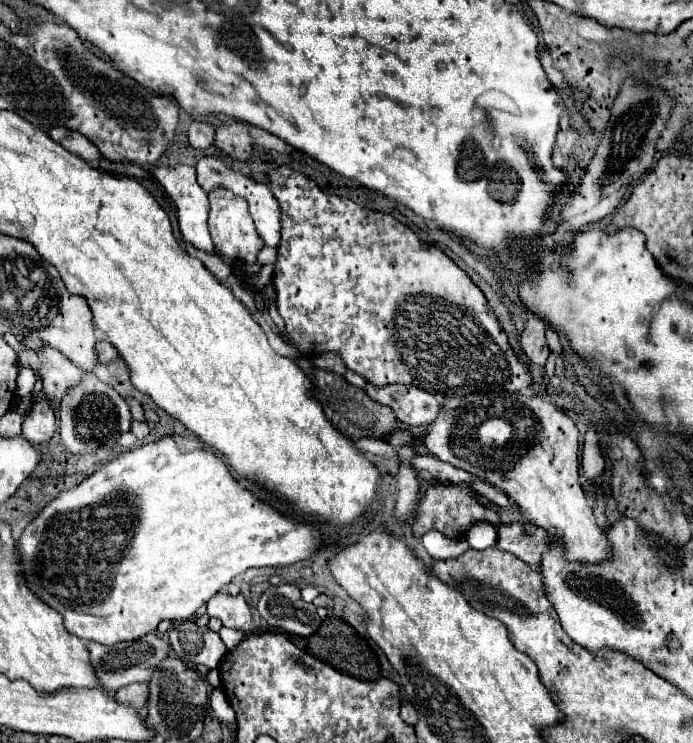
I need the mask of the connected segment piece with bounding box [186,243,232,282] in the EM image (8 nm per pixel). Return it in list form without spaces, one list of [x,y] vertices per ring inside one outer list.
[[[186,243],[186,250],[189,255],[198,258],[205,264],[205,267],[213,273],[217,279],[221,282],[225,282],[231,275],[232,268],[227,265],[219,256],[213,256],[213,254],[205,254]]]

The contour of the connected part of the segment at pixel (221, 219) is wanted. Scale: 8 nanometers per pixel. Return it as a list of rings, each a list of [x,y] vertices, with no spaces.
[[[223,188],[209,192],[209,202],[211,202],[211,210],[209,210],[209,232],[213,238],[215,248],[231,258],[231,260],[241,260],[247,264],[255,262],[257,252],[263,248],[263,242],[259,240],[255,226],[253,226],[253,218],[247,210],[247,202],[239,196],[235,196],[233,192],[227,192]]]

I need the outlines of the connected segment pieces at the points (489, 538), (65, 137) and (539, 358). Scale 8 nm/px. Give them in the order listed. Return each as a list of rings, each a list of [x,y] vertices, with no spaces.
[[[473,524],[467,530],[467,542],[475,550],[487,550],[497,544],[497,528],[491,524]]]
[[[53,126],[53,128],[49,130],[49,136],[55,138],[65,150],[81,156],[83,160],[89,160],[89,162],[101,160],[99,150],[97,150],[85,136],[81,136],[81,134],[75,132],[75,130],[69,130],[69,128],[65,128],[65,126]]]
[[[529,314],[529,322],[521,334],[521,348],[533,364],[537,364],[539,368],[545,366],[549,358],[549,346],[545,342],[545,324],[533,314]]]

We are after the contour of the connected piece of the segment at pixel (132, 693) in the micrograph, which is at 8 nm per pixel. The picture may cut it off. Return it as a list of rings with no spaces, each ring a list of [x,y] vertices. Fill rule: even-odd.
[[[141,682],[141,684],[131,684],[131,686],[123,686],[121,690],[115,692],[115,700],[119,700],[125,706],[131,706],[137,710],[137,714],[141,716],[143,722],[147,722],[147,696],[149,696],[149,684]]]

